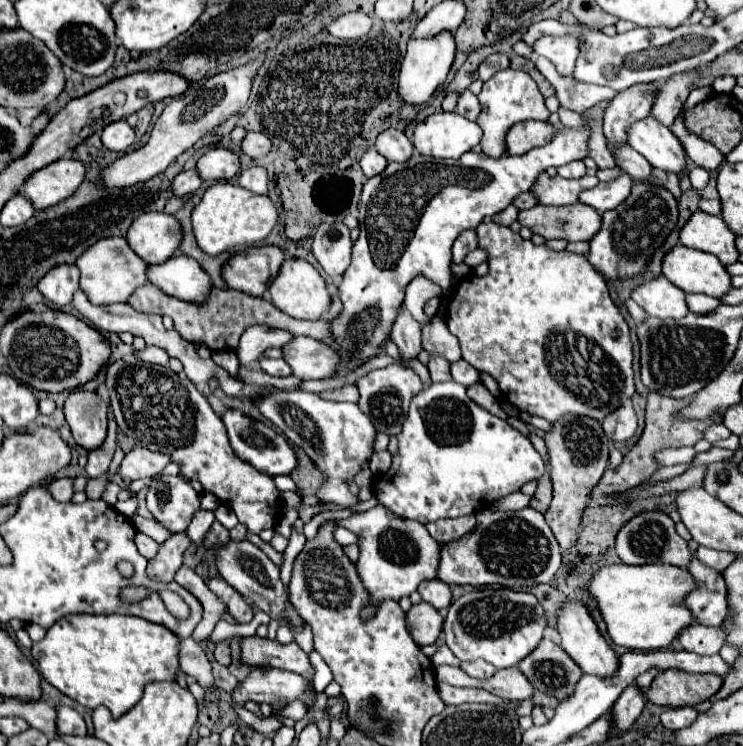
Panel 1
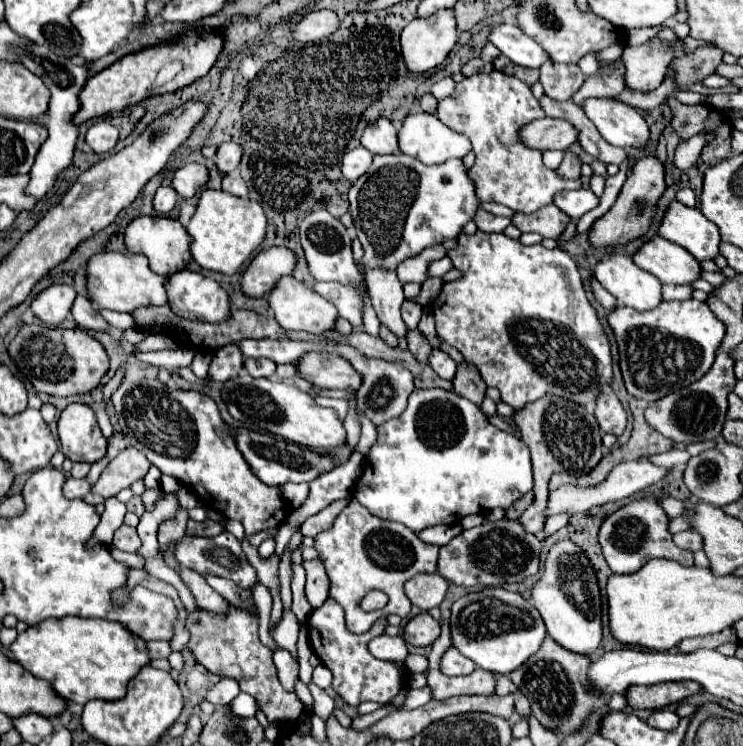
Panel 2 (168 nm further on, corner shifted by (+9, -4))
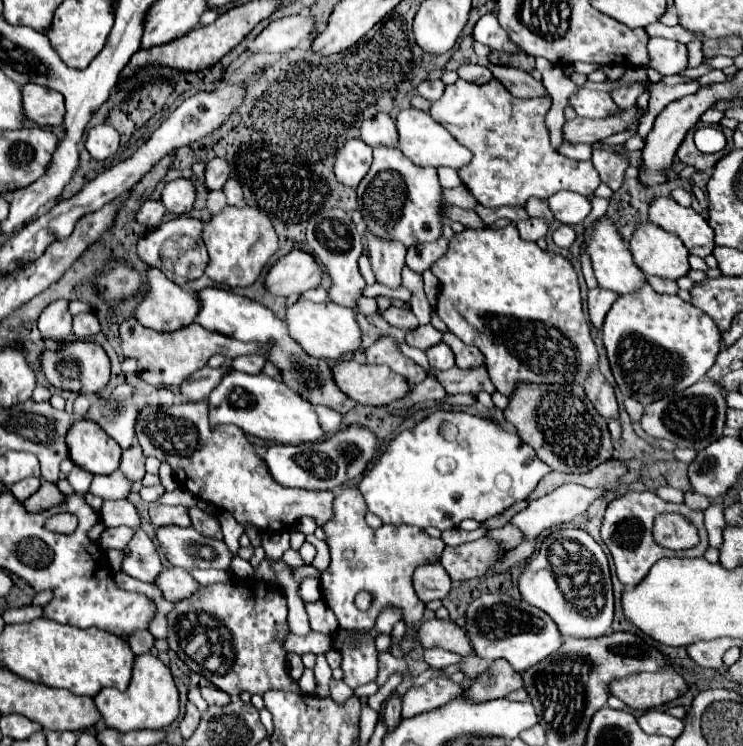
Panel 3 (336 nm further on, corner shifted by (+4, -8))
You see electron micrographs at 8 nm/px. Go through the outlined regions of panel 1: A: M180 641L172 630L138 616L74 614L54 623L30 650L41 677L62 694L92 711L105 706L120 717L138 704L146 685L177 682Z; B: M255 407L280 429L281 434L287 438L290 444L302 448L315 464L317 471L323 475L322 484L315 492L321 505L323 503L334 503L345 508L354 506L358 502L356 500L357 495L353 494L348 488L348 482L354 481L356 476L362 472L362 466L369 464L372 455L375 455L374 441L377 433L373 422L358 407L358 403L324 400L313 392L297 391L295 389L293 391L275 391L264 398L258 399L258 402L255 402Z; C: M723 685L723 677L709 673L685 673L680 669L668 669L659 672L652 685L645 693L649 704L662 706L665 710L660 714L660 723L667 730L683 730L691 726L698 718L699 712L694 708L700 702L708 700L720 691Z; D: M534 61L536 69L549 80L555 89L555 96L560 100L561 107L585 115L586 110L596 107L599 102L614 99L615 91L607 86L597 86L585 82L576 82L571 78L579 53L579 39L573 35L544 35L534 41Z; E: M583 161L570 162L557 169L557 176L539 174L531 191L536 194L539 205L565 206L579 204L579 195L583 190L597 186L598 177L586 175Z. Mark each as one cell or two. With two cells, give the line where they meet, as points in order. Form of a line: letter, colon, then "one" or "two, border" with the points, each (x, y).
A: one
B: one
C: two, border (693, 707), (685, 705), (664, 708)
D: two, border (534, 56), (542, 55), (559, 73), (570, 75)
E: two, border (558, 175), (566, 178), (576, 178), (585, 175)

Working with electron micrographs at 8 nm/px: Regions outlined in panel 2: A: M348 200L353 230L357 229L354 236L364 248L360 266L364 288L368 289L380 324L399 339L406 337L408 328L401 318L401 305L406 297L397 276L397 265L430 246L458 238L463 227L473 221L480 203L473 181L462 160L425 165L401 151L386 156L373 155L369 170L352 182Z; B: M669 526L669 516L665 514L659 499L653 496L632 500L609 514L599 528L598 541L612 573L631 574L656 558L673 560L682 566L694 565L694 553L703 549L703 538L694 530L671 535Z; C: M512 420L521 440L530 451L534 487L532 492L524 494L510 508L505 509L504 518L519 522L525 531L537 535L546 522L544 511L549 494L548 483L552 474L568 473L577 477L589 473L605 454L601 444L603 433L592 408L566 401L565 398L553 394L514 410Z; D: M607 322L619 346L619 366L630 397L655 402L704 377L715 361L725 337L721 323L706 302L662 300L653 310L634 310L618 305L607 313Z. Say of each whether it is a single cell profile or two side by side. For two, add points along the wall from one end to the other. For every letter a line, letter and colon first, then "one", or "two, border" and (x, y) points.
A: two, border (395, 270), (376, 267), (366, 269), (363, 272)
B: two, border (672, 535), (671, 539), (677, 545), (694, 552)
C: two, border (532, 491), (532, 501), (517, 520)
D: one

